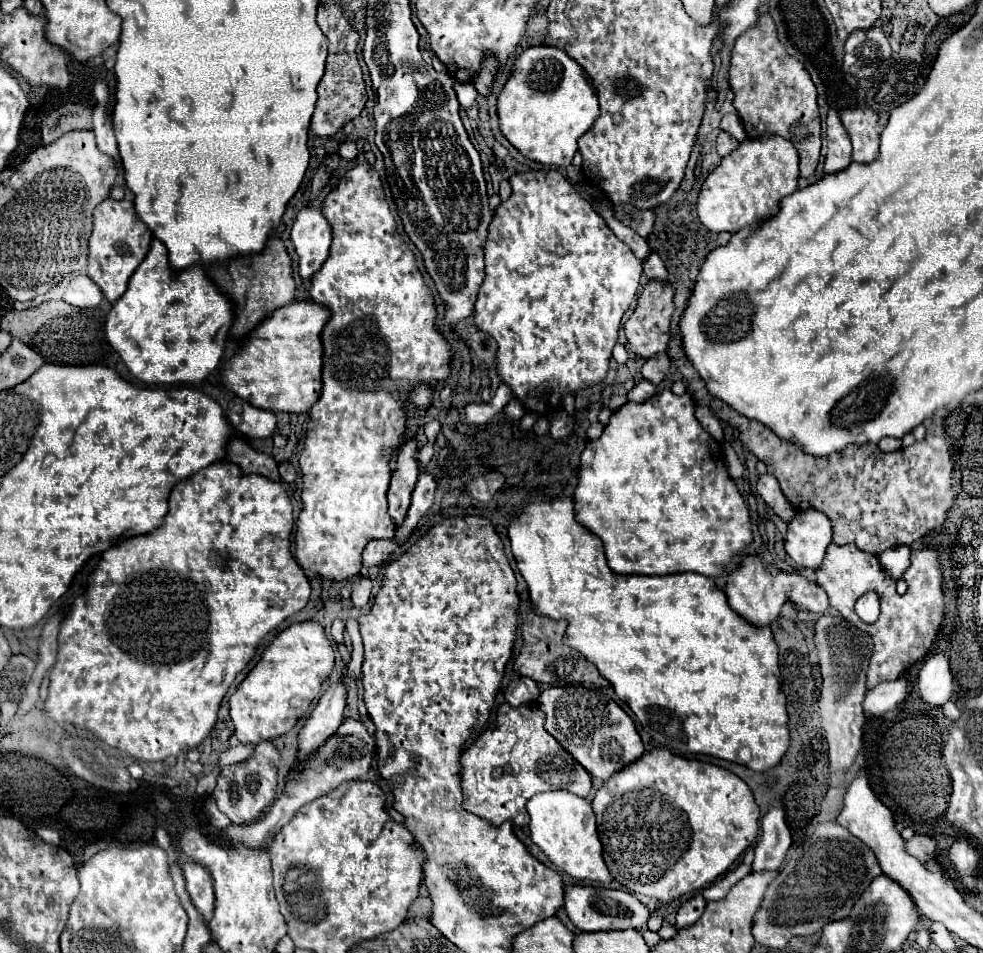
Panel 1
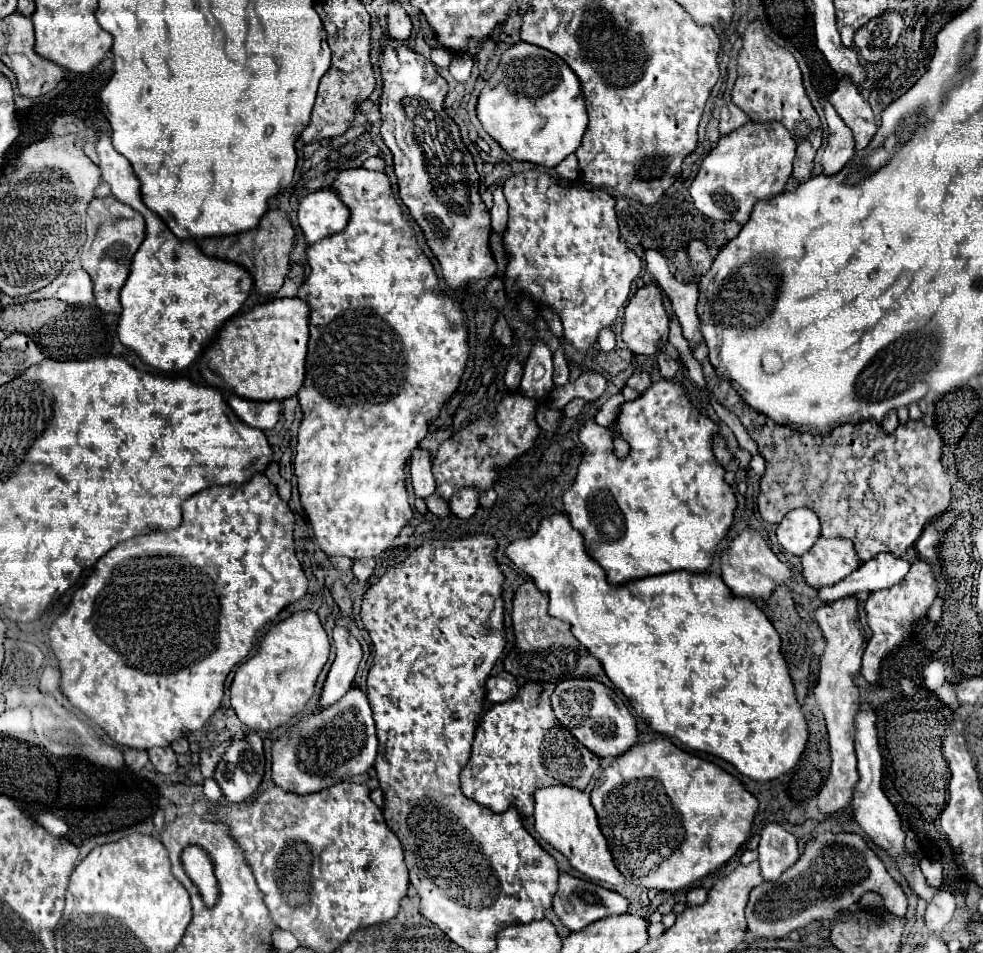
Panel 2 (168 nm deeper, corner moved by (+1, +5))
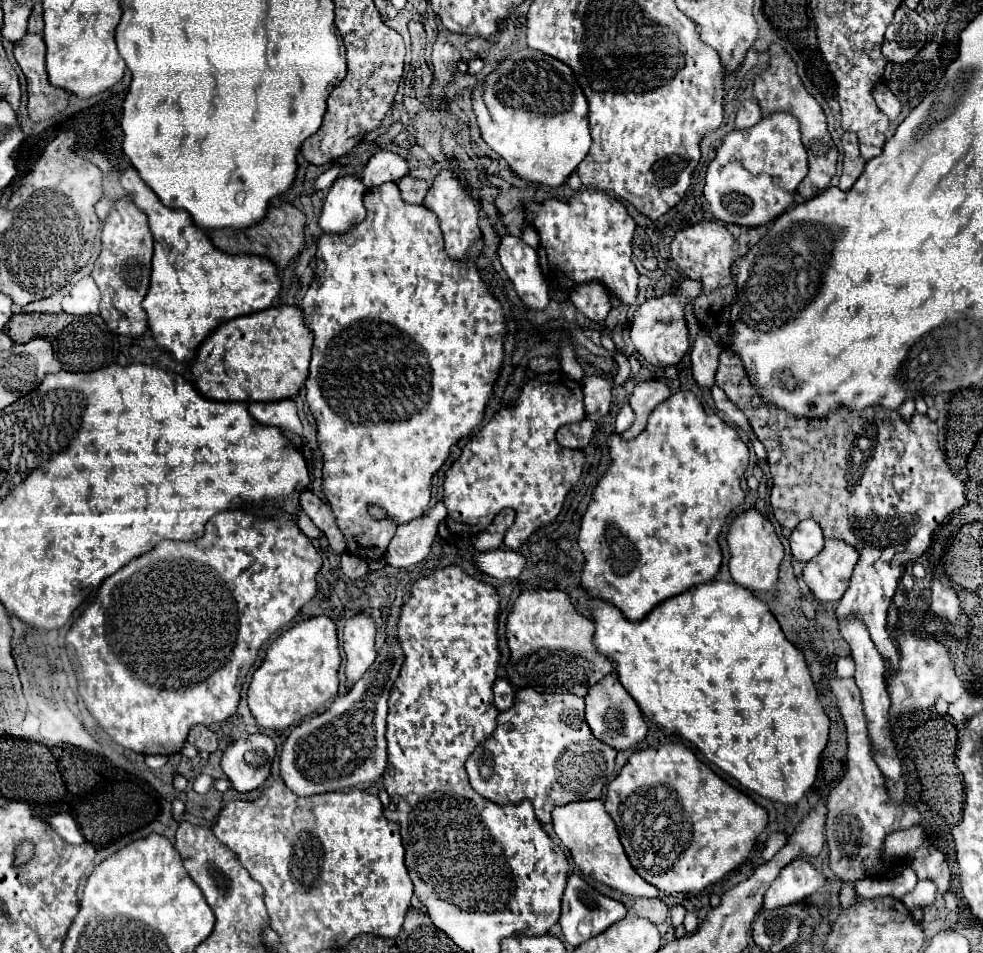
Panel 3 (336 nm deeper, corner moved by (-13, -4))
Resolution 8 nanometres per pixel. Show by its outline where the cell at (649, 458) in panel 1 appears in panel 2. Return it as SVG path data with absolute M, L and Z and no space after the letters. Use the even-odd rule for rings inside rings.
M658 380L642 396L622 406L618 432L630 444L630 454L622 460L614 456L612 432L608 428L588 420L578 434L586 452L578 466L578 476L562 502L570 524L584 536L586 552L606 570L606 578L614 586L674 570L708 570L714 548L730 528L736 510L736 496L724 480L724 466L712 452L720 426L698 412L682 386Z

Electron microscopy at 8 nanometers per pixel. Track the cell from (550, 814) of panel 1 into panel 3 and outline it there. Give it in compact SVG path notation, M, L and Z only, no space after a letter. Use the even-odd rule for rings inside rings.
M576 801L568 805L560 805L552 809L552 825L558 839L568 847L576 867L592 877L598 883L604 883L620 893L634 895L634 897L656 897L658 889L654 885L648 885L630 865L624 847L620 845L618 831L610 815L604 811L604 803L594 801Z

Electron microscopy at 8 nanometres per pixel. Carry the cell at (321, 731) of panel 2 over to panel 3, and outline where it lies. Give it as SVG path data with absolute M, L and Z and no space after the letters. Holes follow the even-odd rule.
M396 641L386 643L378 653L372 669L332 707L316 715L288 735L280 755L280 775L298 795L320 795L326 791L348 791L358 783L376 781L388 765L386 751L386 715L388 693L402 667L402 649Z

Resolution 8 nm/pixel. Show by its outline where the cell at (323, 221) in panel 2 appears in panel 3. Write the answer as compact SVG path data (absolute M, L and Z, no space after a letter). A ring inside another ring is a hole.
M352 175L338 177L322 205L318 227L322 233L344 233L360 225L366 217L362 203L366 187Z

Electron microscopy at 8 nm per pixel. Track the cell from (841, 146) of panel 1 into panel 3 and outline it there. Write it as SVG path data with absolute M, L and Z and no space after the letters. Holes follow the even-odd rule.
M846 131L842 135L842 147L844 147L844 161L842 161L842 175L840 175L838 187L842 191L848 191L856 183L856 179L860 177L860 173L864 171L866 161L864 161L864 157L858 151L856 133Z

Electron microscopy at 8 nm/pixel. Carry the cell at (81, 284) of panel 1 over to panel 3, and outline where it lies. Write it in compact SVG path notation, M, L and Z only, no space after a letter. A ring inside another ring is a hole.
M92 277L80 279L63 298L62 310L74 315L99 314L101 294Z

